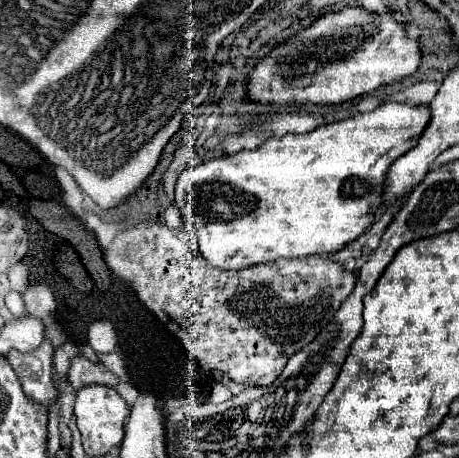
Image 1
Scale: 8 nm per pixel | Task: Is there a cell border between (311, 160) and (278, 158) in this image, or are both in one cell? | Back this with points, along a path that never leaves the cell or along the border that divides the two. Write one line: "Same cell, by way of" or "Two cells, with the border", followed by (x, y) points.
Same cell, by way of (295, 162)

